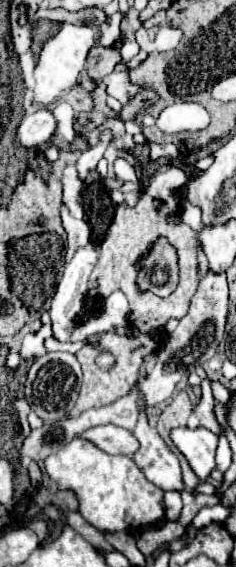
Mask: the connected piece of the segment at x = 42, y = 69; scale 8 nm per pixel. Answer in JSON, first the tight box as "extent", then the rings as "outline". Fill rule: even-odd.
{"extent":[33,24,97,106],"outline":[[[63,24],[61,30],[43,44],[39,62],[35,66],[35,72],[33,72],[33,78],[35,78],[35,88],[33,88],[35,102],[47,106],[55,98],[59,98],[67,88],[75,86],[77,76],[79,76],[81,68],[85,66],[87,54],[95,46],[95,42],[97,42],[97,28],[93,28],[89,24],[81,24],[81,26]]]}

